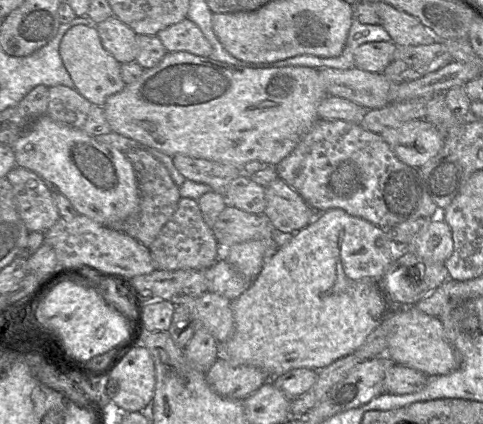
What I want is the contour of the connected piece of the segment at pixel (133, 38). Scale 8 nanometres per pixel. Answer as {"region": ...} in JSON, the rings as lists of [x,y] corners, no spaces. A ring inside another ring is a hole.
{"region":[[[116,16],[96,25],[101,43],[120,64],[136,60],[137,34]]]}

